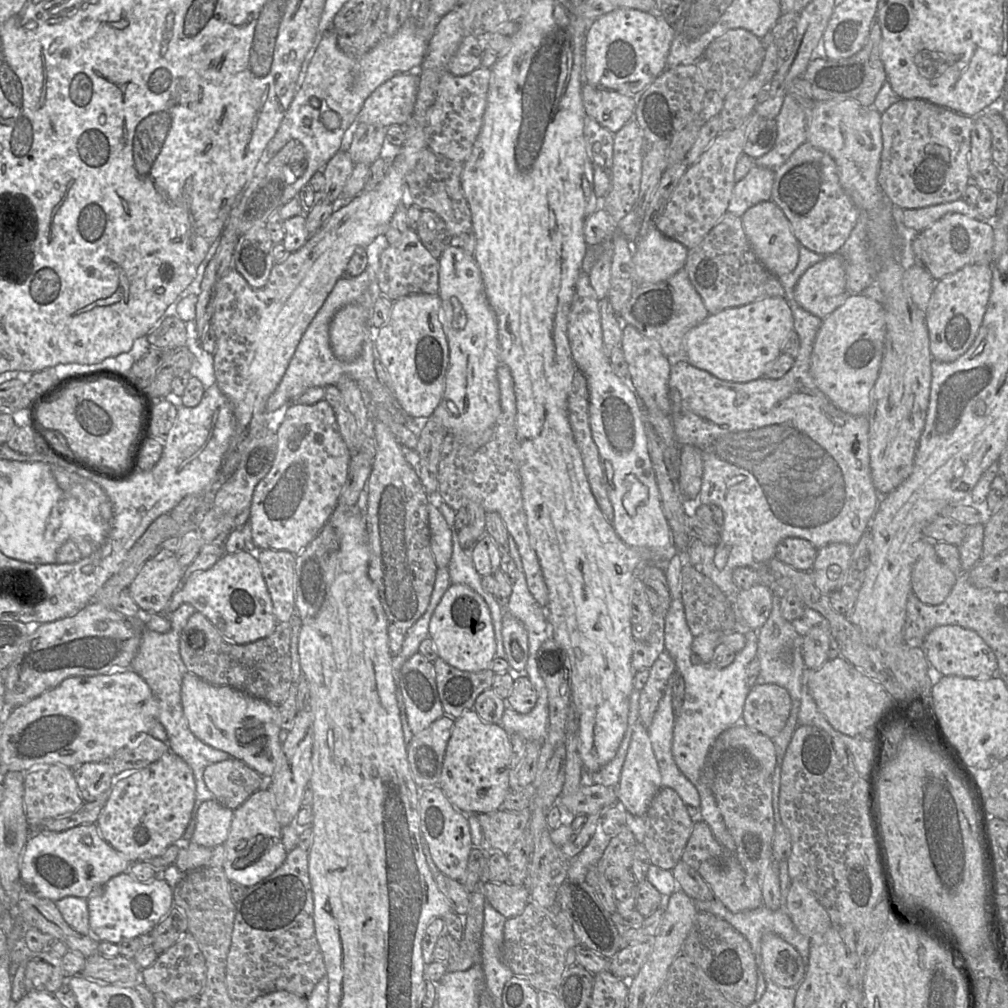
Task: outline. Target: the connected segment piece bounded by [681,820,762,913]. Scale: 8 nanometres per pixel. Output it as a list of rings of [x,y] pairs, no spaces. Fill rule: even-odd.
[[[703,820],[694,822],[691,836],[681,861],[694,868],[710,886],[714,898],[733,913],[754,910],[762,905],[762,892],[757,876],[747,874],[734,851],[722,846]]]

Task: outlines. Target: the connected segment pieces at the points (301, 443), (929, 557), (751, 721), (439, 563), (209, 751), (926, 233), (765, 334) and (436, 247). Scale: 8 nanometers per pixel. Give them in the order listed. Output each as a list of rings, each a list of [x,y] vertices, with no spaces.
[[[324,399],[313,405],[290,403],[277,430],[276,455],[267,475],[256,485],[249,523],[257,549],[288,551],[298,555],[329,521],[347,480],[352,457],[340,435],[334,410]]]
[[[924,537],[923,551],[917,559],[911,575],[911,591],[922,603],[928,605],[938,605],[942,603],[949,595],[957,580],[957,575],[938,558],[934,550],[934,544],[937,542],[938,541],[929,541]]]
[[[755,684],[746,697],[741,722],[773,739],[785,726],[791,711],[788,691],[777,684]]]
[[[428,505],[430,546],[437,568],[448,566],[452,555],[452,533],[444,517],[434,505]]]
[[[181,604],[175,611],[167,615],[171,622],[171,629],[166,633],[158,633],[145,628],[143,613],[140,616],[124,617],[126,626],[134,631],[141,631],[141,639],[138,651],[133,658],[130,668],[140,675],[149,685],[159,705],[158,721],[163,725],[167,733],[167,744],[172,753],[181,757],[192,769],[196,791],[195,805],[191,814],[191,819],[181,838],[182,846],[190,843],[196,825],[196,815],[199,806],[208,800],[213,800],[214,796],[207,788],[203,773],[207,766],[230,758],[230,755],[221,750],[212,748],[199,740],[190,731],[187,719],[183,712],[181,701],[181,685],[186,672],[185,665],[180,656],[180,634],[187,624],[189,617],[195,613],[195,608],[188,604]]]
[[[948,213],[927,229],[914,235],[912,249],[935,280],[952,274],[966,265],[986,264],[992,261],[994,229],[989,221],[976,220],[960,213]]]
[[[766,297],[749,304],[709,314],[686,335],[684,353],[694,367],[718,379],[749,382],[765,376],[769,366],[782,353],[783,345],[794,330],[794,317],[784,297]]]
[[[422,210],[416,232],[425,248],[437,259],[452,244],[453,236],[445,222],[430,210]]]

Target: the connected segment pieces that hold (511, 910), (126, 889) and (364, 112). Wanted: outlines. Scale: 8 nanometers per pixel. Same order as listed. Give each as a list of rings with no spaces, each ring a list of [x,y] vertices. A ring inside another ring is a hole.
[[[485,882],[481,889],[487,903],[506,919],[520,915],[530,901],[530,891],[524,884]]]
[[[129,871],[112,877],[101,894],[87,898],[91,934],[99,941],[120,944],[155,928],[174,906],[173,889],[158,876],[150,882],[138,882]]]
[[[402,73],[380,85],[364,102],[357,123],[405,126],[412,116],[419,86],[418,73]]]

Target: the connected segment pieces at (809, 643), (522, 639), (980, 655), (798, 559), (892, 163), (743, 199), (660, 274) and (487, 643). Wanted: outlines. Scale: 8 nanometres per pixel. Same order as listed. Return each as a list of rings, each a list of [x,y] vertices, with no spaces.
[[[814,626],[801,638],[802,657],[808,670],[816,670],[829,660],[830,650],[829,630]]]
[[[508,613],[502,617],[502,640],[509,665],[523,671],[529,655],[528,634],[522,623]]]
[[[957,625],[939,626],[926,635],[921,647],[929,665],[942,675],[980,678],[997,673],[997,659],[992,649],[973,630]]]
[[[785,538],[776,547],[775,558],[796,570],[811,571],[817,556],[817,548],[801,538]]]
[[[899,99],[881,114],[883,146],[878,182],[894,206],[901,209],[922,208],[962,197],[971,181],[969,151],[974,119],[921,99]]]
[[[754,165],[743,179],[735,183],[727,212],[742,217],[750,207],[769,201],[774,180],[774,170]]]
[[[656,227],[655,229],[652,229],[651,231],[649,231],[643,238],[639,238],[639,233],[638,233],[638,240],[636,241],[636,244],[634,245],[634,252],[633,252],[633,257],[632,257],[634,282],[638,286],[638,285],[648,284],[648,283],[658,283],[658,282],[668,279],[669,277],[674,275],[676,272],[678,272],[680,269],[684,268],[684,265],[687,259],[688,250],[689,249],[687,249],[687,247],[685,247],[680,242],[664,236]]]
[[[451,584],[431,617],[428,635],[439,658],[447,664],[468,672],[491,669],[496,640],[491,614],[484,599],[464,584]]]

